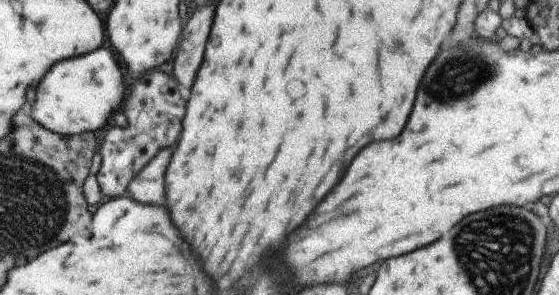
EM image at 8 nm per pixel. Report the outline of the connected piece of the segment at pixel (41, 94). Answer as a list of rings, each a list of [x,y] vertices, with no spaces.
[[[100,47],[90,54],[52,64],[46,76],[42,76],[35,86],[30,116],[42,128],[62,136],[96,132],[102,130],[107,120],[122,109],[127,90],[128,86],[123,82],[120,68],[112,54]]]

